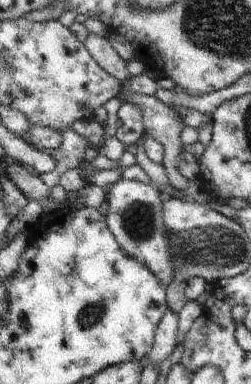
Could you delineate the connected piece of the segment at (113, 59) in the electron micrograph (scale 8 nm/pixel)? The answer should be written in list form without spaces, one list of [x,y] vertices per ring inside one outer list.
[[[91,34],[85,44],[89,48],[91,55],[98,60],[105,71],[114,75],[119,81],[127,83],[133,77],[129,75],[126,60],[114,48],[109,40],[109,36],[109,34],[104,37]]]

